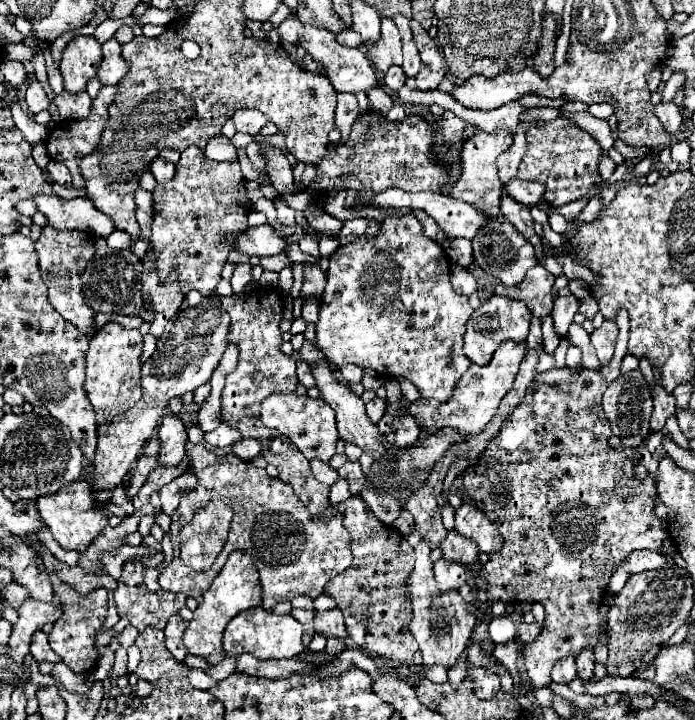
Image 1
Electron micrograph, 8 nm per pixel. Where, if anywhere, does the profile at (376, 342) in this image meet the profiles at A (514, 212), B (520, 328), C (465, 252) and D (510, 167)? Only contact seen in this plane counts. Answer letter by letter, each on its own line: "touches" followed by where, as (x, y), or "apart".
A: apart
B: touches (462, 338)
C: touches (448, 257)
D: apart

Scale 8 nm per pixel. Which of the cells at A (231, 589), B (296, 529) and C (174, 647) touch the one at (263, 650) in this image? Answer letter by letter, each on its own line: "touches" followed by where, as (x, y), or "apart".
A: touches (227, 624)
B: touches (266, 608)
C: apart

